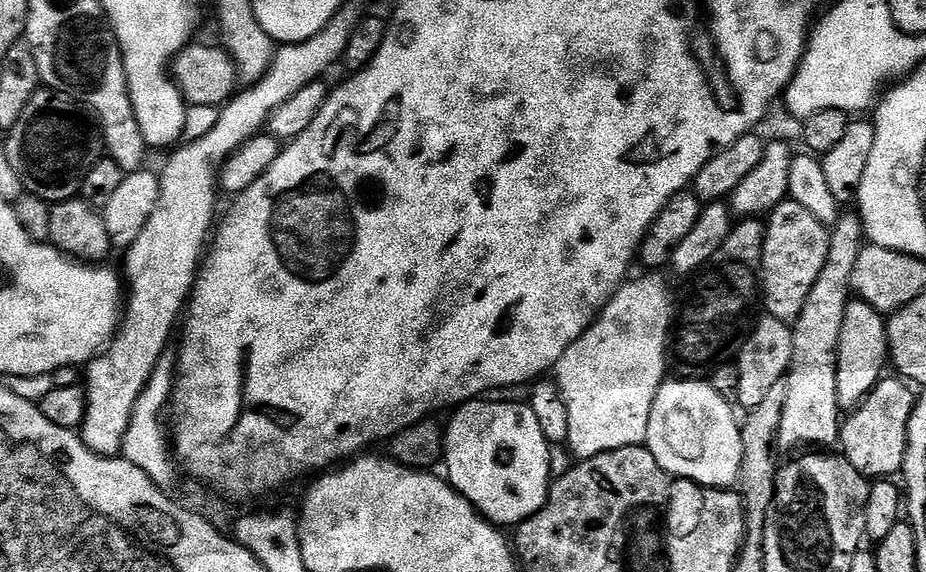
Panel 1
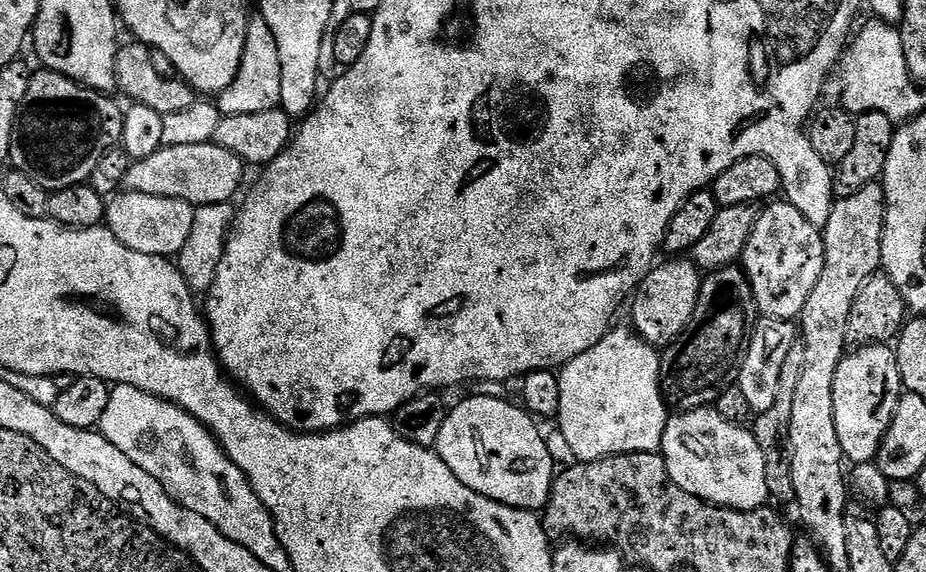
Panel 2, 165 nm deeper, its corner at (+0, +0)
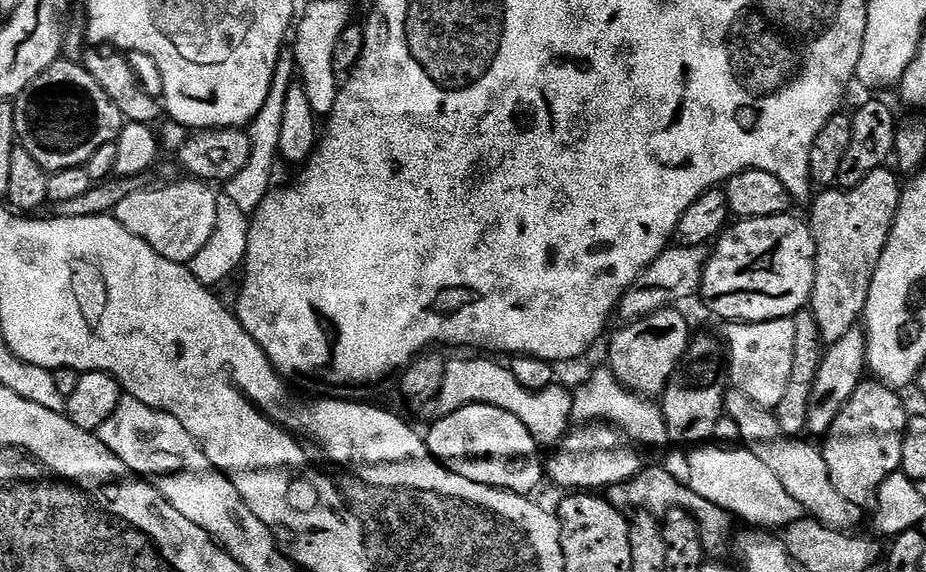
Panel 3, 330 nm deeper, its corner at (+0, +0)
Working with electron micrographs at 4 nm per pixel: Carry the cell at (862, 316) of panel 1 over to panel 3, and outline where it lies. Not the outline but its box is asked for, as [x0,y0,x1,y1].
[823,382,910,506]

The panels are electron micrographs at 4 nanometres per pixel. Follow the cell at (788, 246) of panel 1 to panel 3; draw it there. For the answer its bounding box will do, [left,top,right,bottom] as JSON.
[698,215,816,324]

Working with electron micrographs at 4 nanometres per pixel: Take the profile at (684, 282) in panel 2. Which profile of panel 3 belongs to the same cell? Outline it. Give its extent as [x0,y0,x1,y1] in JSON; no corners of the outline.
[607,307,690,398]

